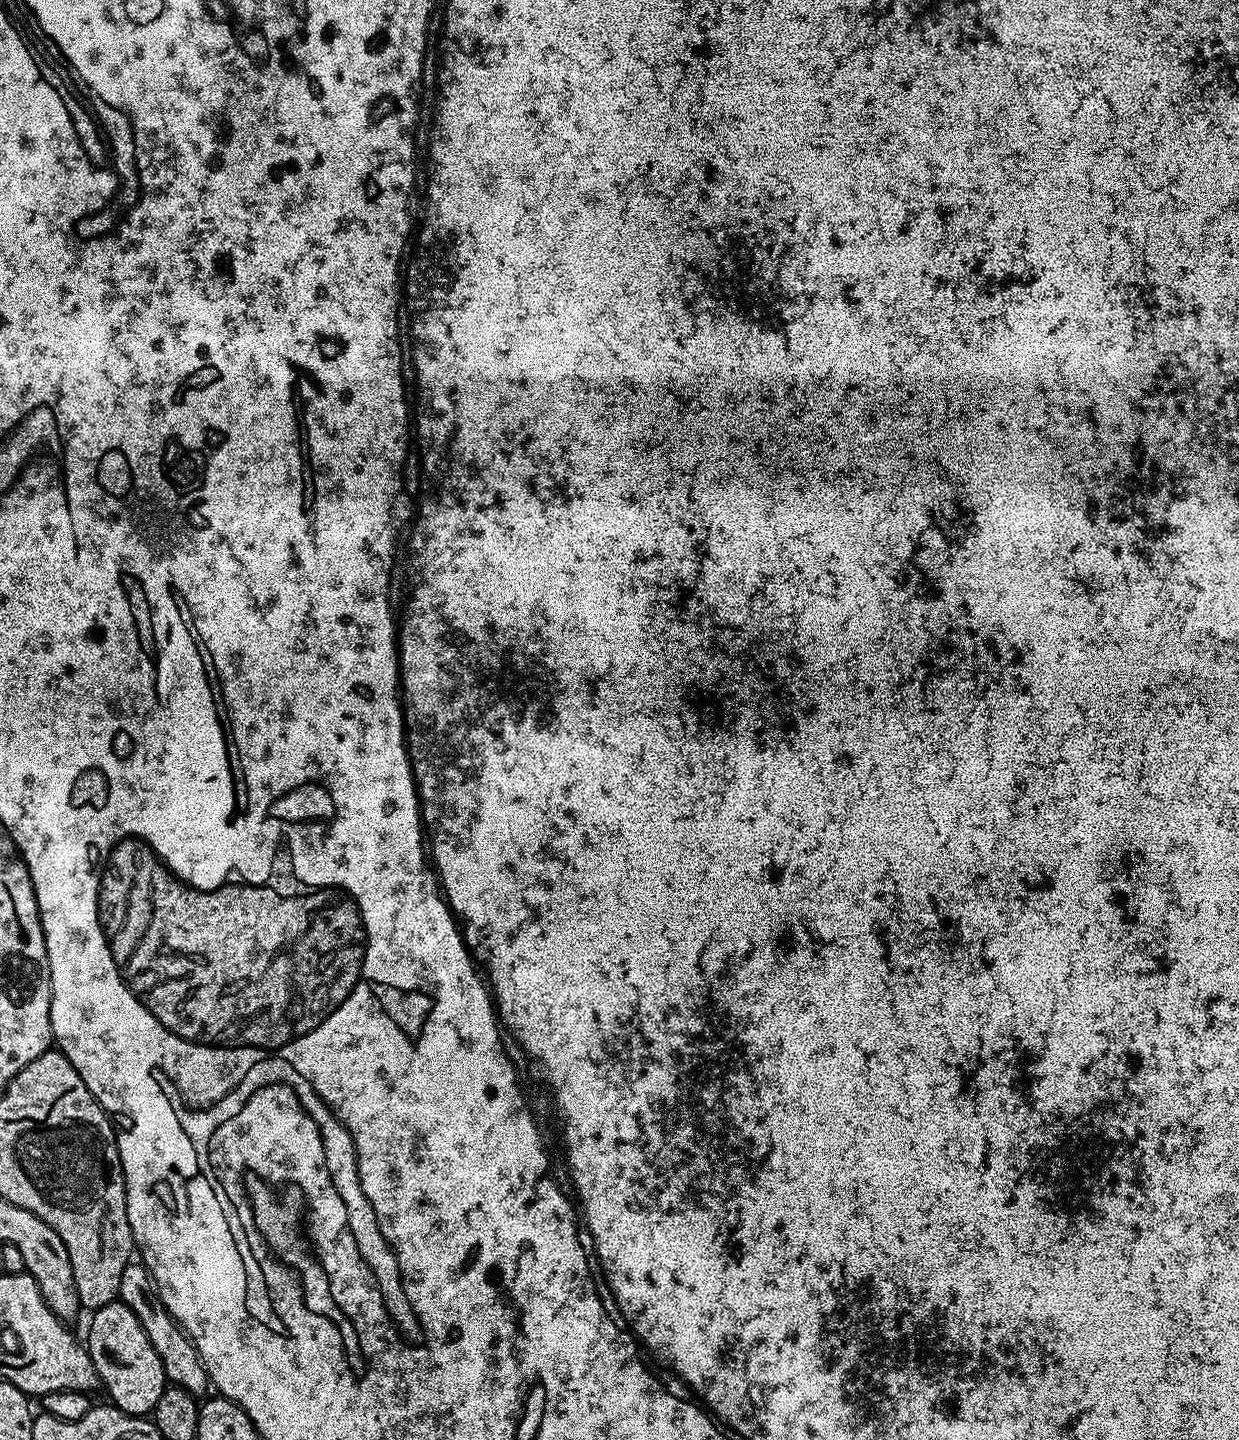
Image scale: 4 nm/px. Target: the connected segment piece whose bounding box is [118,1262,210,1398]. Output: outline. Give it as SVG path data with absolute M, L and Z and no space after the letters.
M129 1262L126 1270L122 1270L122 1278L118 1281L118 1300L119 1303L130 1306L134 1318L142 1322L142 1330L146 1330L146 1338L150 1338L150 1346L154 1346L154 1354L162 1358L165 1381L173 1388L186 1390L191 1396L207 1397L210 1392L208 1371L204 1369L192 1340L170 1314L170 1310L166 1310L156 1284L143 1262Z

